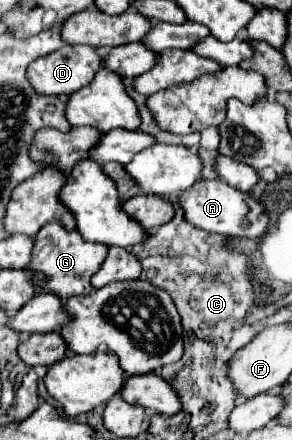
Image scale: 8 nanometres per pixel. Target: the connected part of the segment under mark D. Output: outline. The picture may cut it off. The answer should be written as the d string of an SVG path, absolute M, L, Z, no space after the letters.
M66 44L60 50L34 60L28 66L28 80L32 82L32 88L38 90L40 94L70 96L82 86L86 86L102 66L104 66L104 58L98 54L98 48L84 44Z

